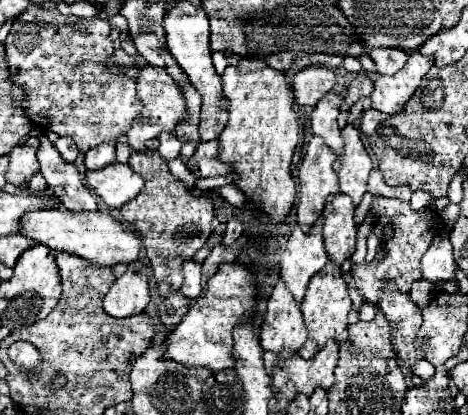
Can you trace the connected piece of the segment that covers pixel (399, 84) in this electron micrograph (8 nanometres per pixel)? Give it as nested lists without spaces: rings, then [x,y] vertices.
[[[413,52],[409,56],[407,68],[391,76],[377,76],[375,90],[371,94],[373,108],[385,114],[399,112],[407,104],[407,100],[413,96],[413,92],[419,88],[421,80],[425,78],[425,74],[433,64],[435,64],[435,58]]]

